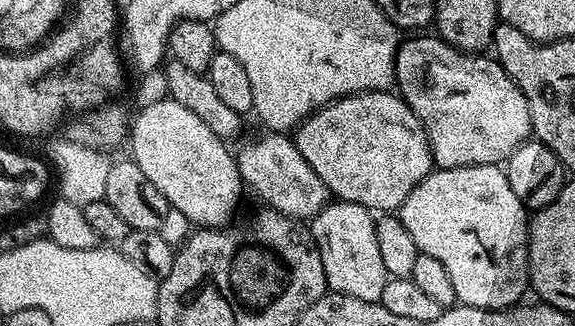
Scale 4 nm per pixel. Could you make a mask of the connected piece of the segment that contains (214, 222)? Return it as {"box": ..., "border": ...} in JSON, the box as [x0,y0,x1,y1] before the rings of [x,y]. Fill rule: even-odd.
{"box":[131,97,243,228],"border":[[[167,97],[161,103],[151,104],[136,111],[131,122],[131,144],[133,142],[132,161],[143,168],[143,176],[163,192],[163,196],[169,201],[170,207],[177,210],[192,225],[197,228],[220,228],[234,221],[233,213],[241,202],[241,190],[243,183],[241,173],[237,167],[234,151],[228,150],[226,139],[215,136],[195,112],[183,108],[174,98]]]}

